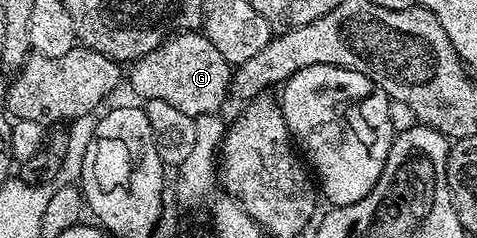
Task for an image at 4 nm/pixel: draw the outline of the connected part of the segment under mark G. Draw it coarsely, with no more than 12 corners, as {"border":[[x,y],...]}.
{"border":[[199,31],[130,64],[143,101],[222,112],[232,64]]}

